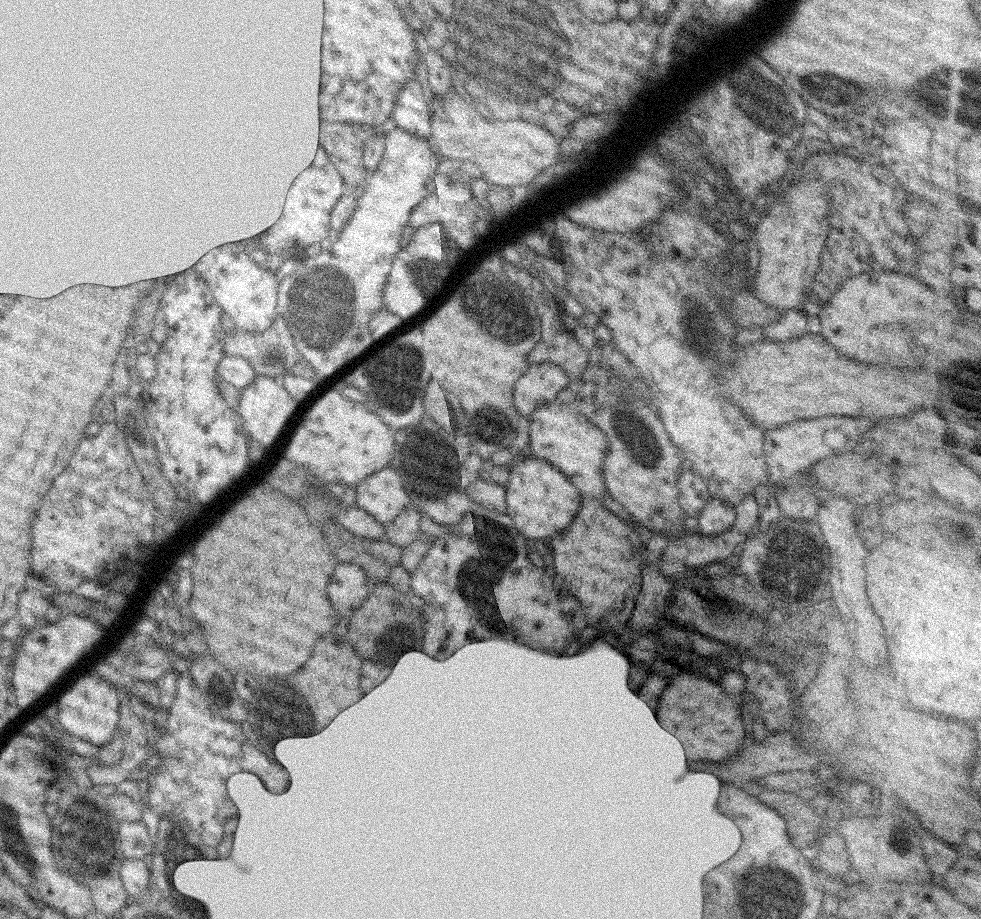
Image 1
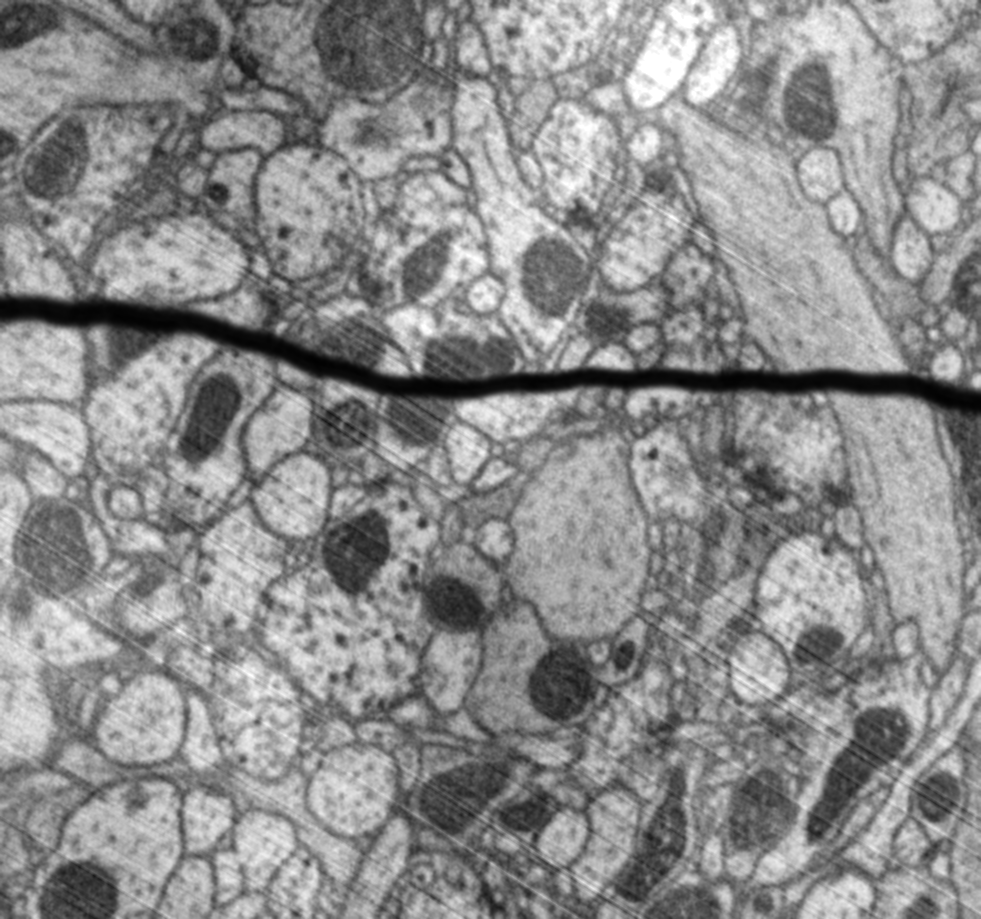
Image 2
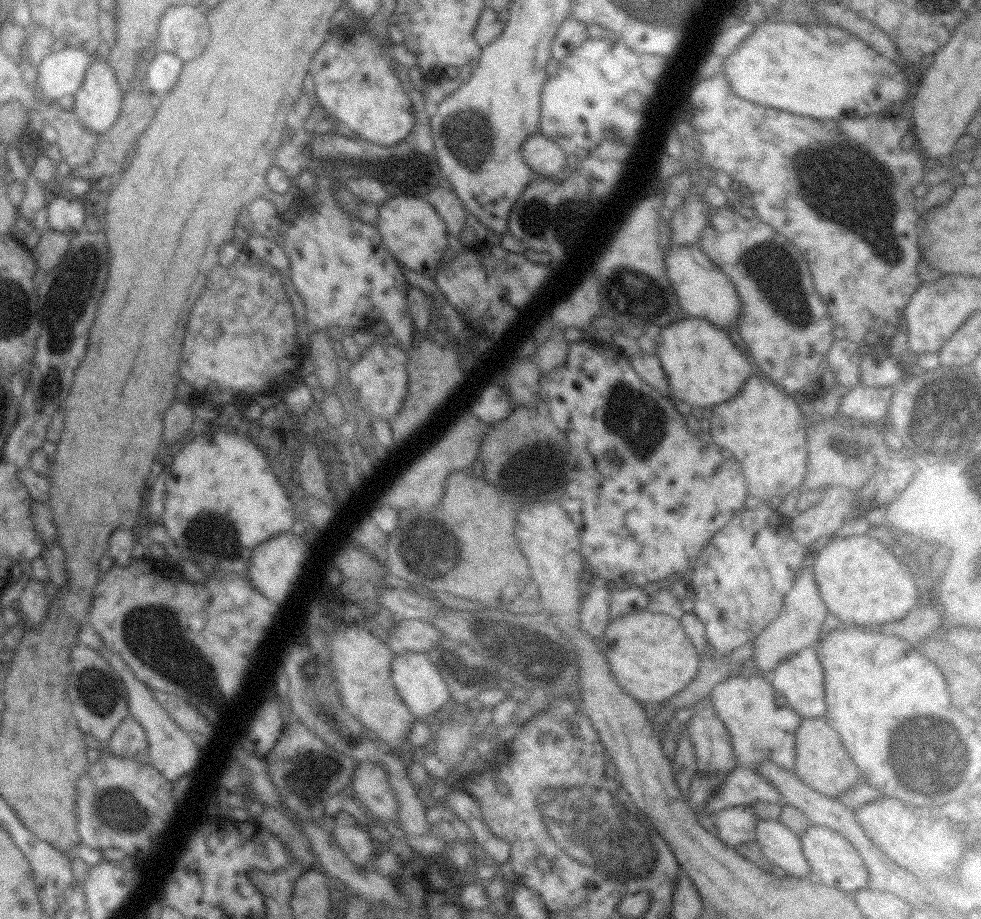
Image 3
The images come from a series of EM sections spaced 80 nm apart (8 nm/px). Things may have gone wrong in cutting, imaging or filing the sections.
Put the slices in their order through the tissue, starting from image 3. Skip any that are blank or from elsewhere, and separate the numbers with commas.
3, 2, 1

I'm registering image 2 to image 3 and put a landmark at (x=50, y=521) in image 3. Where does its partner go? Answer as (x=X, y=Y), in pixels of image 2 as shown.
(x=970, y=622)

